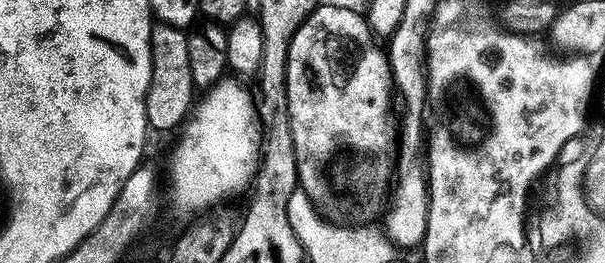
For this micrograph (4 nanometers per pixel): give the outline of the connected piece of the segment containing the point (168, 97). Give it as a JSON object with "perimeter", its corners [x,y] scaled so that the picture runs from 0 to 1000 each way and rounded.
{"perimeter":[[[256,84],[248,110],[248,198],[251,293],[241,357],[241,479],[250,502],[286,502],[307,464],[324,376],[317,247],[311,247],[307,118],[299,103]]]}

